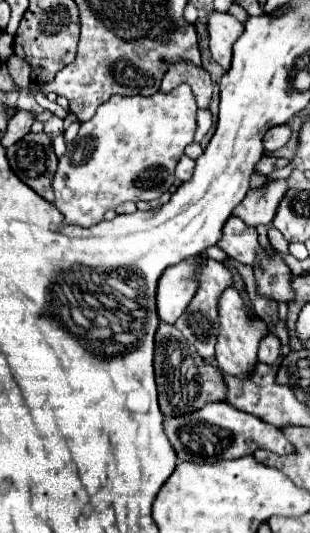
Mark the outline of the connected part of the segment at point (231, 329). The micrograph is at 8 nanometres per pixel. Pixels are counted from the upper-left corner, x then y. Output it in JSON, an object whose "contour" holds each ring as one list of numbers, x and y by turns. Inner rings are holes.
{"contour":[[227,287,219,297,219,333,217,333,217,345,215,345,215,359,217,365,235,377,245,377,247,371,251,371,257,363,257,347,259,341,267,335,265,321,249,321,247,319,247,307,243,299,239,297,235,287]]}

